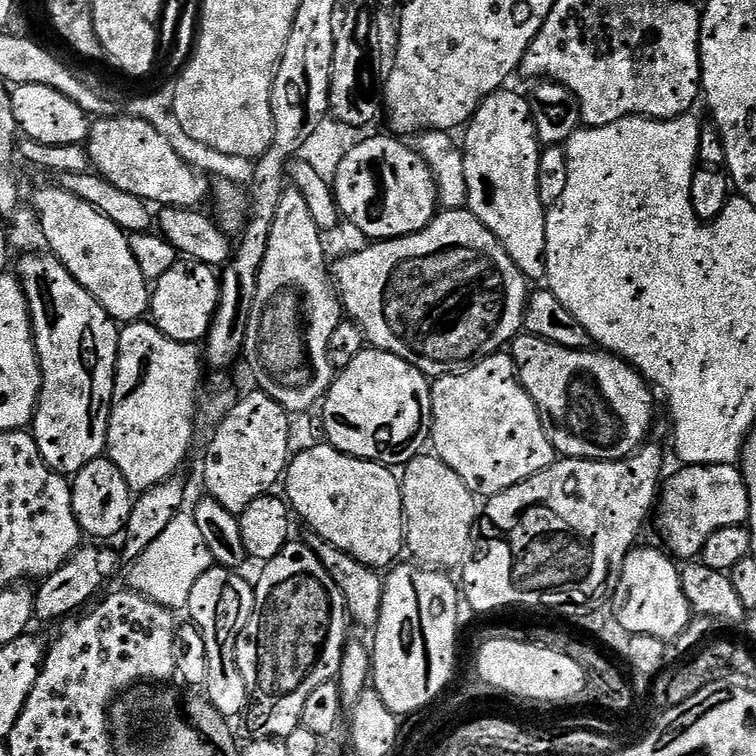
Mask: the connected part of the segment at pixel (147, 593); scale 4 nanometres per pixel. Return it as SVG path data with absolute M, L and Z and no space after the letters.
M183 510L130 564L127 569L127 587L140 596L145 596L147 600L158 602L158 606L184 610L190 602L190 590L194 590L194 582L198 582L198 578L202 578L202 574L206 574L206 570L212 567L214 561L210 554L210 546L206 546L198 530L198 522L194 522L191 511Z

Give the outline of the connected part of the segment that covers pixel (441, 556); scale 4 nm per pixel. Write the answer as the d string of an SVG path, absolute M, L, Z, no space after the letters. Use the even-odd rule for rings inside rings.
M421 454L403 465L400 489L407 555L412 555L409 557L421 565L437 570L459 569L473 547L474 529L478 524L478 500L466 482L462 482L439 456Z

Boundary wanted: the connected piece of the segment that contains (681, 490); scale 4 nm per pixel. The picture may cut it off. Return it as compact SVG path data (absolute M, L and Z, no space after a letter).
M689 464L677 467L672 477L663 481L654 508L654 520L660 523L667 551L677 561L692 562L714 530L726 526L747 525L750 498L744 473L736 464Z

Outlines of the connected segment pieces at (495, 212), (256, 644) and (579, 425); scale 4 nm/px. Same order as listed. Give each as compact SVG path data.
M501 90L486 97L463 129L462 151L468 191L466 207L480 219L486 230L490 230L490 234L494 234L494 238L498 238L498 242L502 242L506 254L514 258L514 266L518 266L518 270L522 270L522 274L527 276L529 281L543 281L548 271L546 270L546 209L542 198L538 198L538 162L542 145L536 136L529 97L508 91Z
M290 542L282 554L267 561L261 568L264 569L260 572L260 581L254 584L252 617L244 633L234 643L234 663L242 678L246 678L246 721L251 735L256 738L283 738L290 734L290 730L301 727L302 710L306 707L306 698L310 698L310 693L322 686L322 682L339 677L344 645L350 639L350 617L342 590L338 590L338 582L326 574L307 543Z
M521 334L512 341L510 355L516 363L520 384L536 403L542 426L561 457L574 460L623 460L649 439L652 415L656 412L656 404L652 401L653 389L631 364L619 356L604 350L563 348L527 334Z

